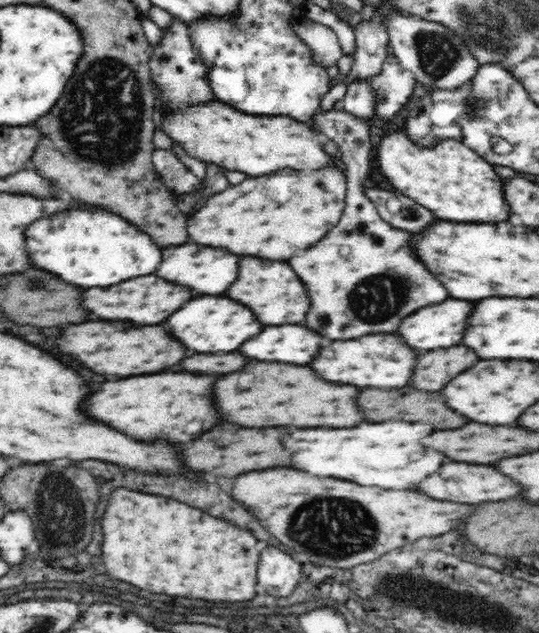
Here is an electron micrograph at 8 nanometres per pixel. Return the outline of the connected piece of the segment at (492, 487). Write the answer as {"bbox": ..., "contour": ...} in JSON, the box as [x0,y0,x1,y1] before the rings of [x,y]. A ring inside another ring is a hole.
{"bbox":[422,462,522,504],"contour":[[[450,462],[444,464],[434,476],[430,476],[426,484],[422,484],[422,492],[438,500],[480,504],[480,502],[498,502],[498,500],[516,498],[518,494],[522,494],[522,486],[518,486],[518,482],[510,482],[510,478],[506,478],[500,470],[496,472],[494,466],[472,466],[466,462]]]}

